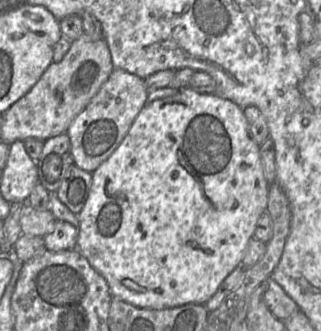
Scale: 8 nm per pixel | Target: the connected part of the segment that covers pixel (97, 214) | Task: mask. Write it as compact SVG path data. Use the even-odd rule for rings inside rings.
M189 87L178 90L177 94L171 97L154 100L143 107L120 145L92 172L89 196L84 208L78 214L80 225L77 250L106 279L113 298L140 308L162 310L189 303L206 304L223 280L236 267L242 266L256 224L268 205L269 183L261 163L260 145L257 145L250 136L243 108L217 94L200 93Z

